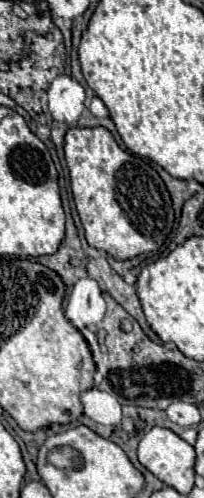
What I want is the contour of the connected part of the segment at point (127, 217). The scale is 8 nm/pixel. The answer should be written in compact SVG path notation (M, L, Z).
M70 128L66 132L64 152L70 170L70 186L72 186L76 210L80 214L84 236L90 246L104 250L116 260L130 260L138 254L158 250L164 244L174 224L172 200L164 182L144 158L122 150L106 128Z

